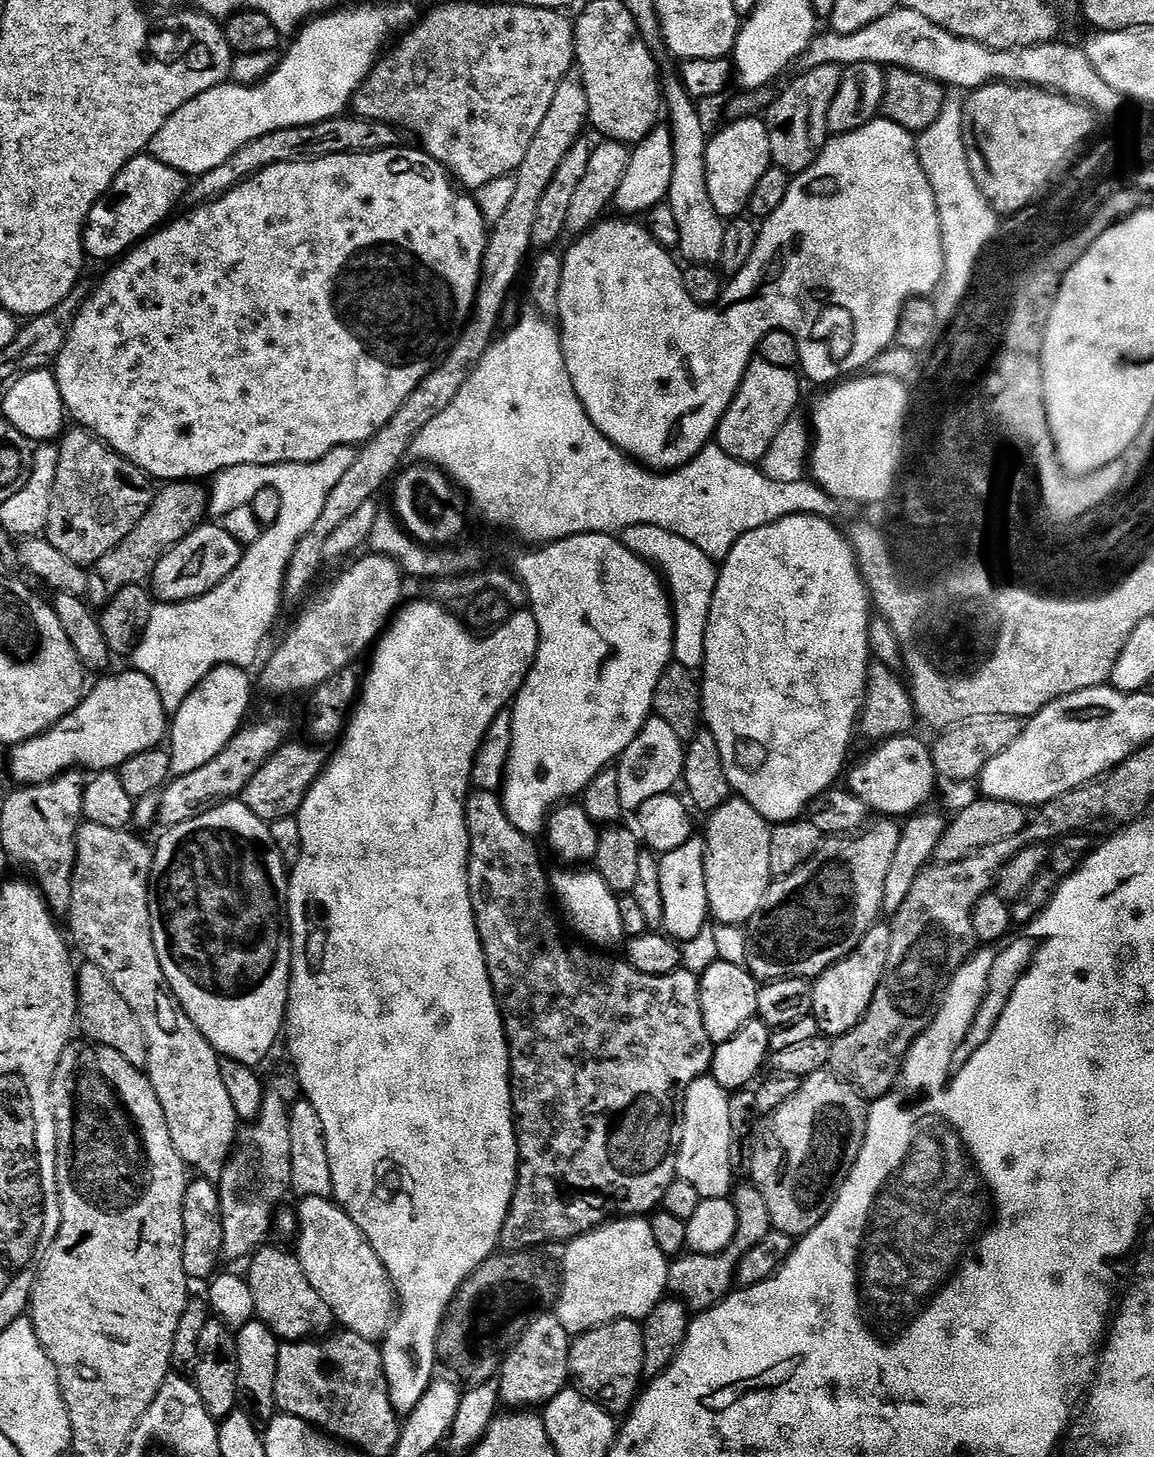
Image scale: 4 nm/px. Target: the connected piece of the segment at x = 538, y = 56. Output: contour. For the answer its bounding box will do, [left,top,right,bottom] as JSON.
[351,2,576,189]

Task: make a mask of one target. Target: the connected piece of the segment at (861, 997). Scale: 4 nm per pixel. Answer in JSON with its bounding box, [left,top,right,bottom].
[810,923,891,1037]

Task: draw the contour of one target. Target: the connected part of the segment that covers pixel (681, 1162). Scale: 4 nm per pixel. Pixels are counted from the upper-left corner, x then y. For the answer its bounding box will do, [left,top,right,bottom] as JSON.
[676,1074,734,1200]

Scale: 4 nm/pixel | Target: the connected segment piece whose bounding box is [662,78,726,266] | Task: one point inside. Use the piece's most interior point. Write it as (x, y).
(700, 227)

